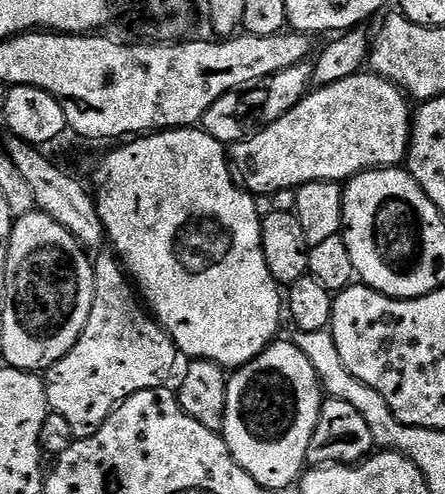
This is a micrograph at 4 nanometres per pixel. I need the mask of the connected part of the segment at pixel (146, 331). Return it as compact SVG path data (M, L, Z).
M99 250L92 262L92 313L88 313L88 321L76 345L72 345L69 353L53 363L44 375L49 410L53 414L55 411L66 422L74 439L92 437L92 433L96 433L96 429L100 429L100 425L104 425L107 417L118 408L118 404L132 397L132 393L163 386L174 362L180 359L177 345L140 302L115 252Z

